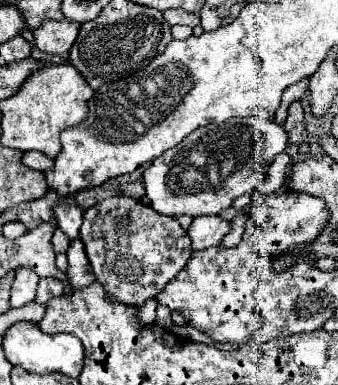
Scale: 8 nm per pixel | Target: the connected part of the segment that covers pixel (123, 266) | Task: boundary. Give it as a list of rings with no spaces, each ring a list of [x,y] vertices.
[[[109,197],[83,215],[81,241],[85,245],[95,279],[107,287],[109,301],[141,307],[165,289],[165,285],[191,259],[191,239],[187,231],[167,215],[129,197]]]

